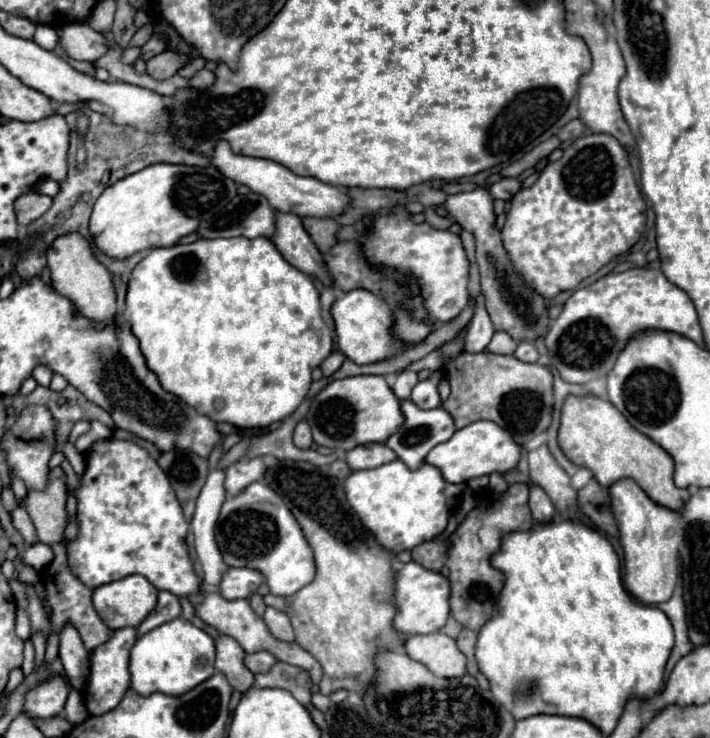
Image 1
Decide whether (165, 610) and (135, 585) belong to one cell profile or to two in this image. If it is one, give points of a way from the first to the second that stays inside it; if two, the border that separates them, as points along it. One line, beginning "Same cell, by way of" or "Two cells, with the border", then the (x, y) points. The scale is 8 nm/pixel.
Two cells, with the border (137, 627), (150, 615), (150, 612), (152, 612), (152, 610), (154, 610), (154, 608), (156, 607), (159, 591)

